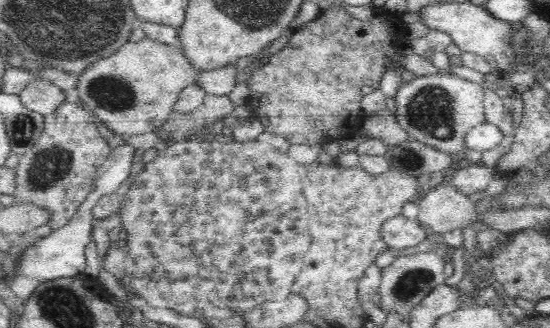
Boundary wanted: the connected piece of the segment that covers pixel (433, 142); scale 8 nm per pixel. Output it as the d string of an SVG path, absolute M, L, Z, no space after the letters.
M437 73L434 75L415 77L411 81L402 84L394 96L397 110L394 112L397 122L408 134L409 140L418 140L437 150L459 154L467 150L465 146L466 134L478 124L484 122L484 86L468 79L458 77L451 73Z

